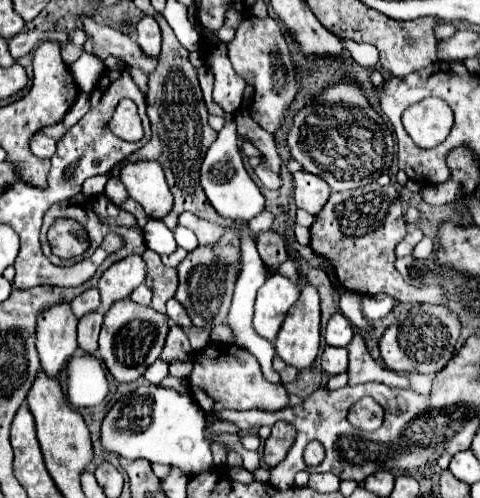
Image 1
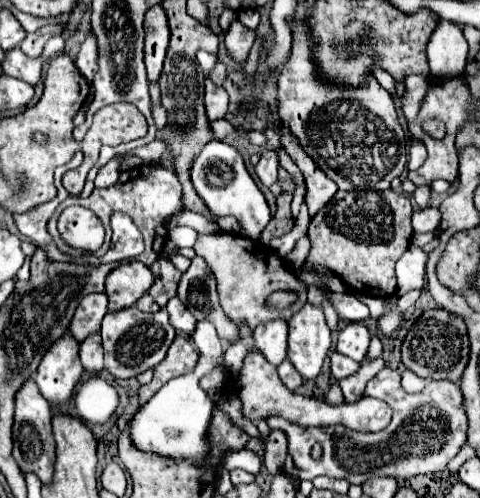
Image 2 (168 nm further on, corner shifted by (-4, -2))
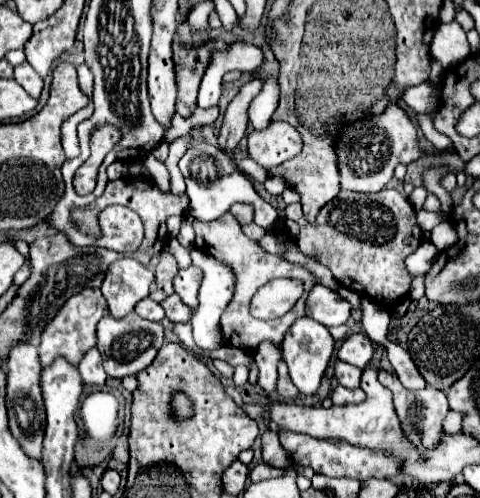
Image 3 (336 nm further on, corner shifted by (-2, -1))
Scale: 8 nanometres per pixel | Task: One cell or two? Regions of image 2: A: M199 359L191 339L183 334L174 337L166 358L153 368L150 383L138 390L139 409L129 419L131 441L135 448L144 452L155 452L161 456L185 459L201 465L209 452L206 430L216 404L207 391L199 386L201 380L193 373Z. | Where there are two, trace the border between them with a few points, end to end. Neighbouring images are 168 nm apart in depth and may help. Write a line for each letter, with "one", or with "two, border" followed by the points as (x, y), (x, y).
A: two, border (192, 373), (188, 372), (170, 378), (139, 407)

